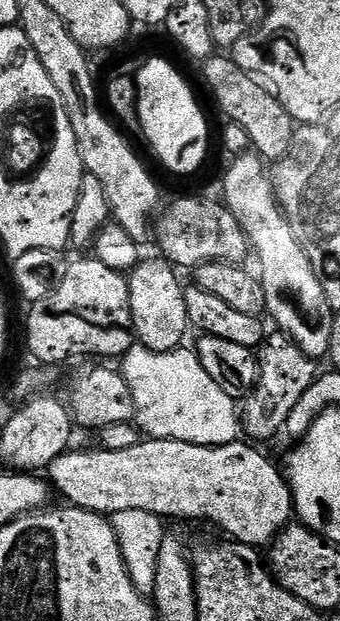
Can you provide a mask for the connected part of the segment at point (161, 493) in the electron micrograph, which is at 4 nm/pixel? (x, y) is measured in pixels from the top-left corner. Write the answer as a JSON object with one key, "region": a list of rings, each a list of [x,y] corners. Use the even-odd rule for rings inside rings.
{"region":[[[147,438],[132,445],[132,449],[119,451],[71,449],[51,461],[48,476],[50,475],[49,482],[53,490],[57,494],[59,491],[69,506],[82,507],[87,513],[144,509],[166,521],[207,519],[208,522],[215,523],[220,530],[227,531],[230,534],[227,536],[231,540],[262,549],[273,543],[278,538],[279,532],[286,530],[294,515],[294,499],[290,496],[289,484],[279,468],[277,471],[254,447],[257,446],[246,441],[235,441],[219,447],[205,447],[178,440]]]}

